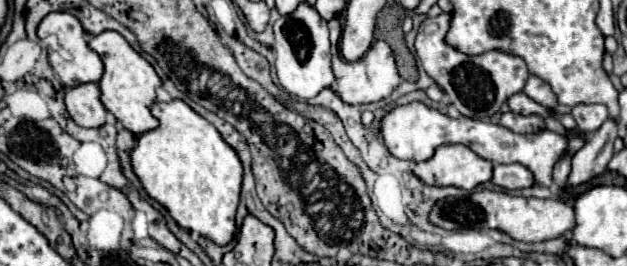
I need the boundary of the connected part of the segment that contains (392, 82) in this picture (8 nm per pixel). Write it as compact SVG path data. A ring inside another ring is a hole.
M332 19L328 27L330 27L330 41L332 41L332 69L336 75L334 91L340 95L340 99L350 105L366 105L366 103L376 103L380 99L386 99L402 81L390 45L386 41L374 41L364 57L360 57L358 61L346 61L340 53L340 37L342 37L340 21Z

